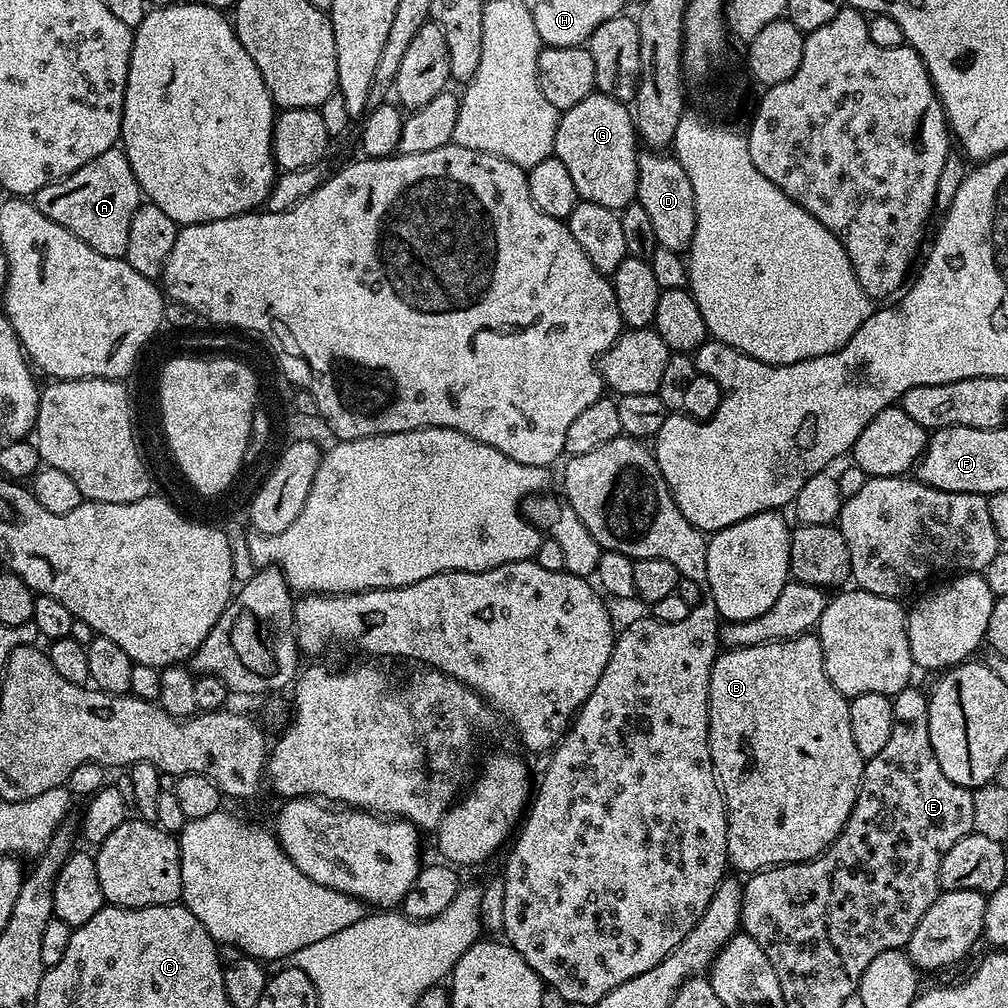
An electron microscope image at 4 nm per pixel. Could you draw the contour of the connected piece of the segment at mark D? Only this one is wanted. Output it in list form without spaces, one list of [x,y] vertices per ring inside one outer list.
[[[660,150],[641,151],[637,155],[636,165],[638,166],[636,200],[646,209],[650,217],[657,245],[679,252],[685,251],[691,244],[696,229],[694,186],[690,186],[690,178],[686,178],[686,170],[682,170],[675,155],[665,154]]]

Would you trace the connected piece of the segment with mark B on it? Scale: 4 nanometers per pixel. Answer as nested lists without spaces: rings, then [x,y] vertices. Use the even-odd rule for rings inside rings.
[[[805,634],[795,636],[792,640],[776,640],[773,644],[755,644],[749,648],[724,650],[717,655],[710,670],[708,741],[716,782],[724,796],[724,808],[728,811],[728,863],[733,869],[736,867],[743,874],[751,874],[763,872],[766,868],[777,868],[779,864],[804,864],[807,860],[815,860],[822,855],[840,837],[840,831],[844,829],[854,810],[866,763],[865,757],[858,754],[858,746],[854,746],[854,733],[850,731],[849,703],[849,697],[843,696],[826,674],[819,635]]]

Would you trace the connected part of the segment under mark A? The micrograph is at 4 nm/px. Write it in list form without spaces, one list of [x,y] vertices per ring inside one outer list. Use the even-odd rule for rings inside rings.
[[[120,146],[98,154],[98,158],[86,162],[86,166],[34,193],[35,206],[46,218],[82,238],[82,242],[98,250],[98,254],[118,257],[123,257],[126,250],[130,218],[134,218],[134,210],[141,202],[140,183]]]

